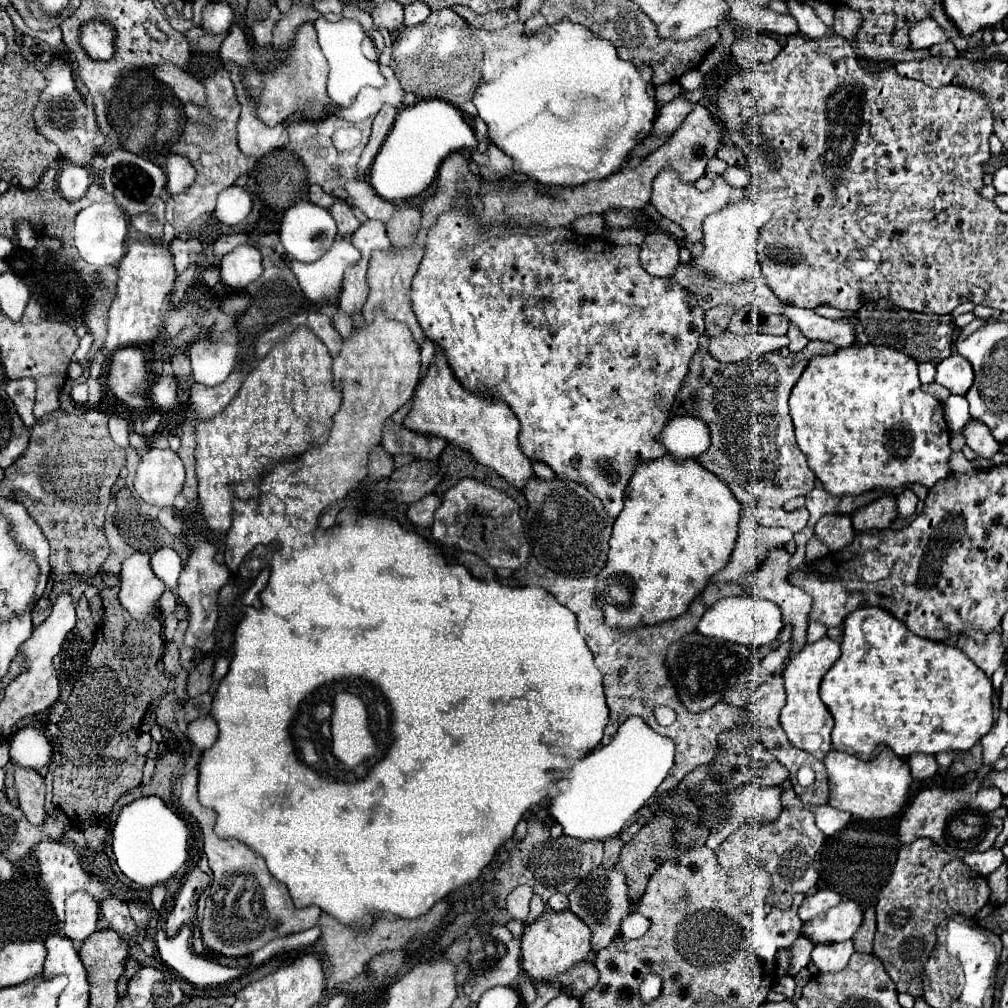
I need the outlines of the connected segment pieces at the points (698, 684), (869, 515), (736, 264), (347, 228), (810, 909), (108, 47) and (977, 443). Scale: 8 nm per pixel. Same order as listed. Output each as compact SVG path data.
M697 632L675 642L667 652L667 668L685 708L691 712L701 712L711 708L711 704L717 704L723 694L737 682L737 678L747 670L753 652L755 650L749 646L707 638Z
M887 494L859 510L855 510L851 514L851 524L857 532L867 532L867 530L873 530L873 528L889 528L891 522L895 520L897 516L897 510L895 510L895 496L893 494Z
M747 198L731 200L723 210L707 216L703 220L703 252L699 258L689 260L689 266L703 272L707 278L739 284L747 278L761 276L761 264L755 256L755 240L759 236L759 228L769 220L771 212Z
M337 198L329 212L331 212L331 216L333 216L335 224L337 224L337 232L341 236L349 236L359 228L359 222L357 222L357 218L353 214L353 208L345 200Z
M823 888L823 890L817 890L815 894L807 896L803 900L803 904L799 906L799 912L797 914L799 914L799 918L803 922L807 922L813 916L819 916L819 912L827 912L827 908L833 908L839 902L841 902L841 896L835 890Z
M89 22L81 30L81 44L95 60L109 60L115 52L115 30L103 22Z
M973 420L963 428L963 434L967 438L967 446L981 460L991 460L999 452L999 448L1001 448L1001 444L991 436L989 428L983 426L983 424L975 424Z

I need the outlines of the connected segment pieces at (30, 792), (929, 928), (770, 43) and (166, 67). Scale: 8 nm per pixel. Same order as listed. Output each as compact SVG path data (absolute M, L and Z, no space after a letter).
M15 768L15 788L19 796L19 808L31 824L43 824L45 820L45 784L39 772L25 772Z
M915 840L907 848L901 848L899 858L895 862L895 868L891 872L891 878L887 886L881 890L879 900L877 900L877 930L875 930L875 940L873 940L873 954L883 962L887 974L897 986L897 992L907 992L913 998L923 996L923 984L921 984L921 974L927 958L931 956L935 948L935 928L947 920L949 916L961 914L973 920L979 910L989 902L989 886L987 880L983 880L975 870L971 870L963 860L951 856L937 844L931 844L931 840Z
M749 34L733 42L731 54L739 68L749 68L759 62L769 62L781 50L779 42L769 34Z
M161 64L155 68L155 76L173 88L181 102L191 102L195 106L205 104L205 88L199 80L189 76L185 70L175 68L173 64Z

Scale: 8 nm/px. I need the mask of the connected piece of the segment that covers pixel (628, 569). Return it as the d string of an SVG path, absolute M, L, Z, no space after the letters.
M665 454L639 464L629 482L625 508L613 524L607 564L597 576L595 600L603 612L605 624L613 630L627 632L629 628L653 626L685 614L693 598L705 590L711 576L727 566L735 548L739 520L741 504L733 492L697 460L689 458L677 462Z

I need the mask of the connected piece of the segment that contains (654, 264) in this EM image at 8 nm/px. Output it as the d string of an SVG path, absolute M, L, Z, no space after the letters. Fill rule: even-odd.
M663 232L647 234L641 246L641 264L653 276L671 276L679 266L677 242Z

